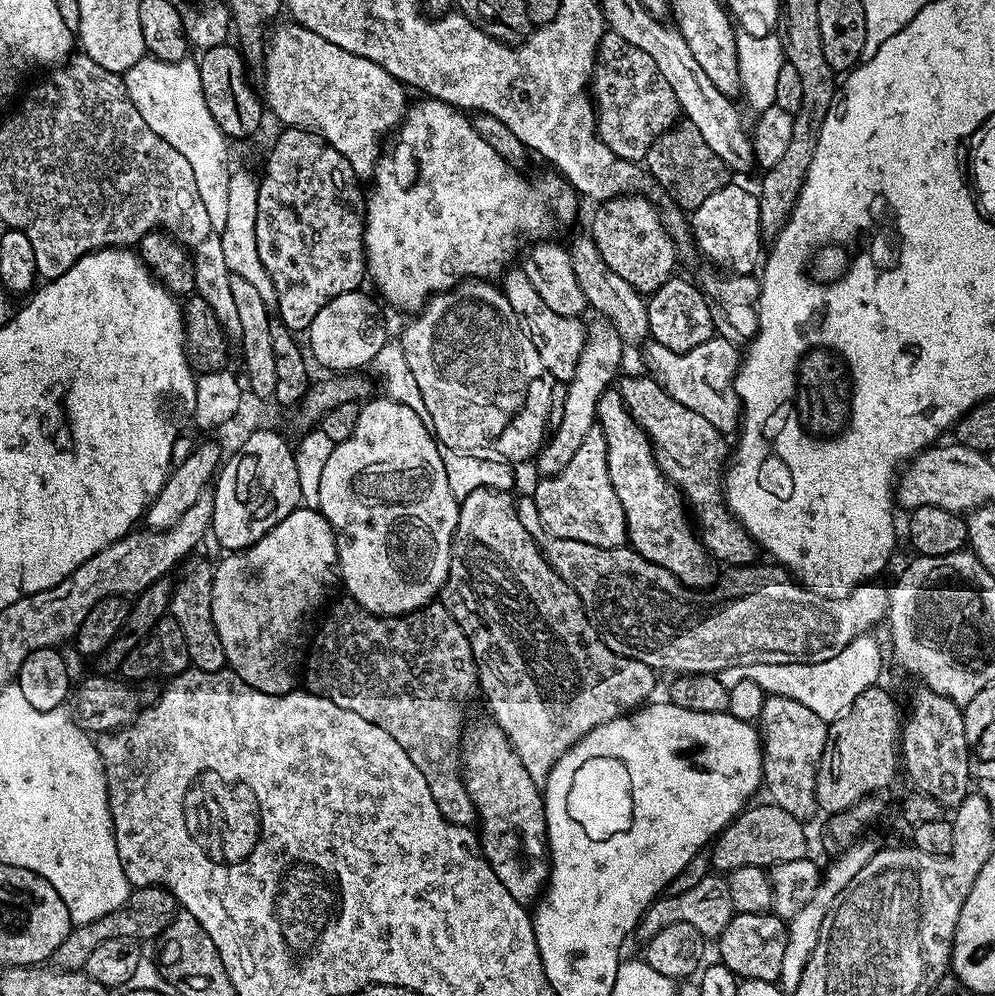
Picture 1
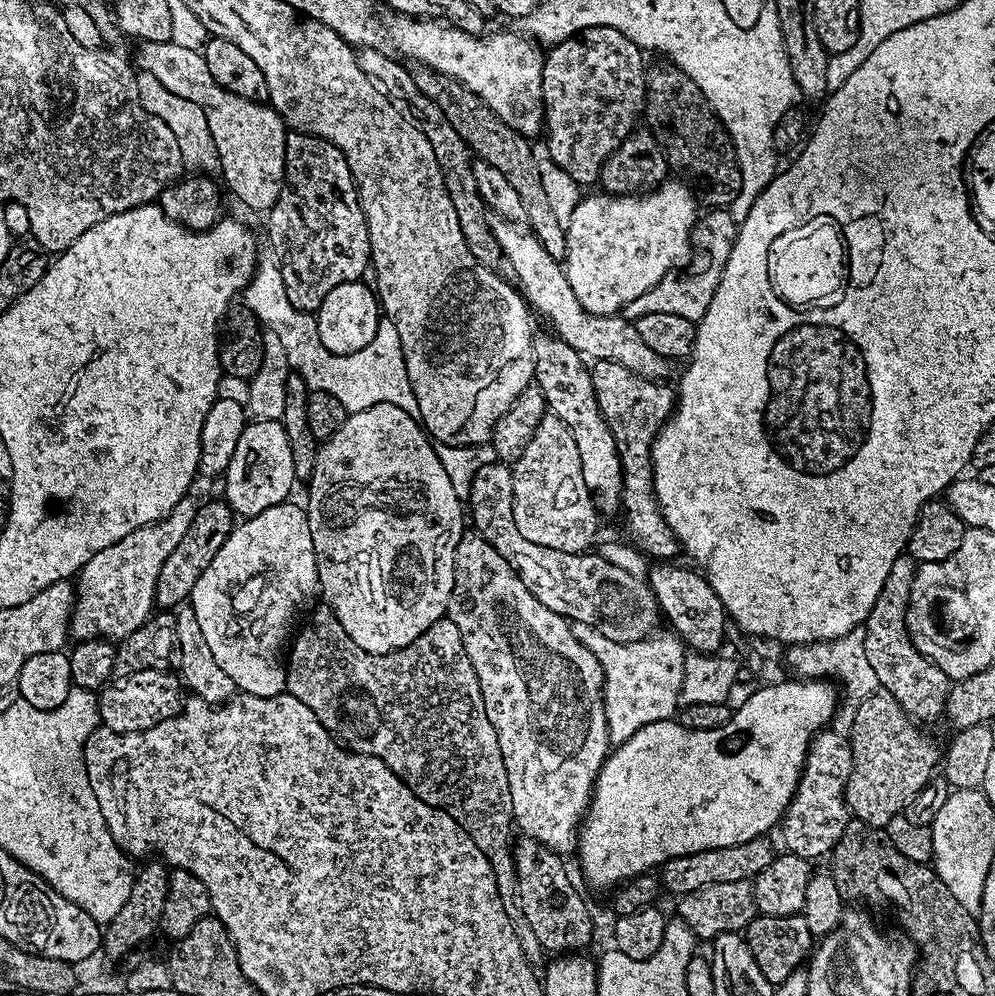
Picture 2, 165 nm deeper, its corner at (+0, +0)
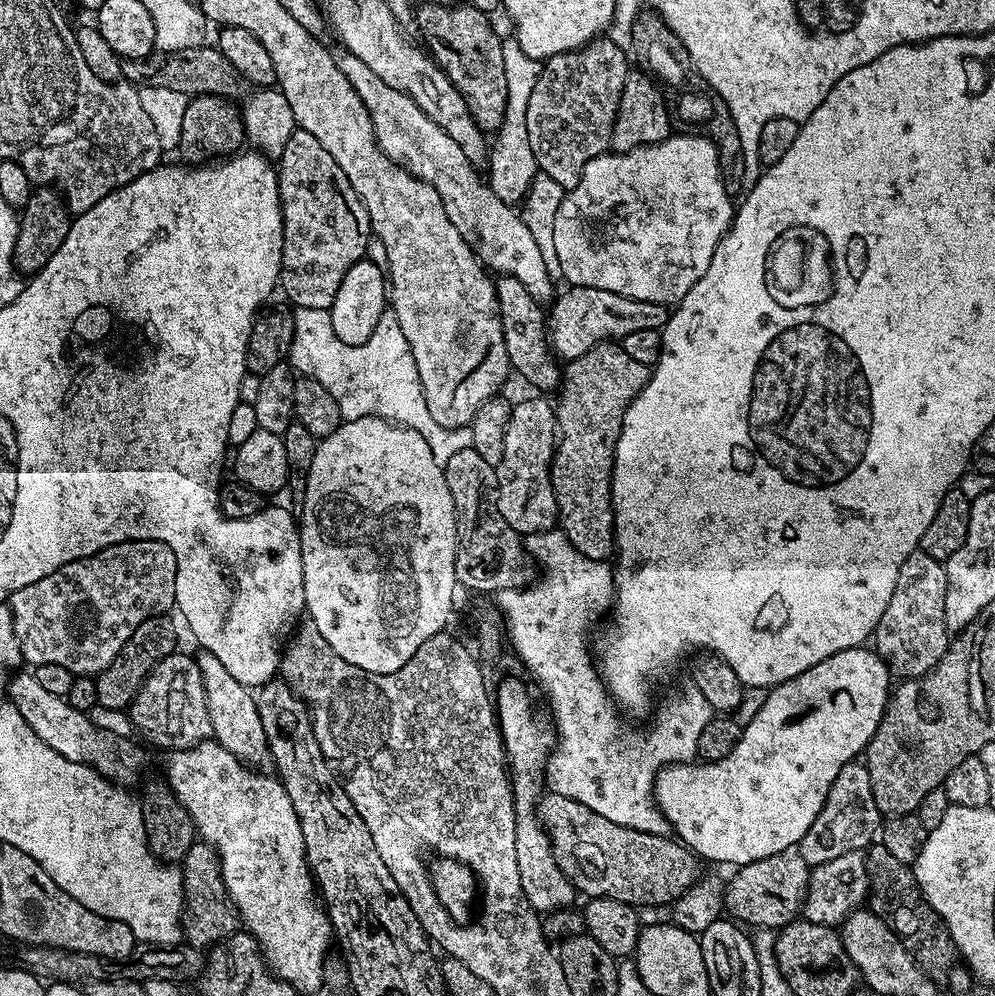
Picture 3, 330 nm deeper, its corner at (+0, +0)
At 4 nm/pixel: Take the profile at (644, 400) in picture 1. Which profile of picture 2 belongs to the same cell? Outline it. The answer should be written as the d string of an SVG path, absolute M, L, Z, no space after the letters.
M605 360L595 361L590 371L598 406L610 426L610 434L614 434L620 455L620 469L624 471L622 517L632 535L631 543L649 558L657 556L657 561L671 561L675 557L672 555L678 552L678 541L656 501L656 487L652 477L652 443L656 441L664 421L673 415L673 389L671 392L667 383L647 380L626 370L626 366Z

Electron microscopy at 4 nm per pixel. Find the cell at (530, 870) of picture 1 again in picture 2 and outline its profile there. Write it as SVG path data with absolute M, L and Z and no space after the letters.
M521 835L515 841L512 857L516 863L516 896L520 900L520 912L523 923L534 930L534 938L538 938L541 949L545 953L556 952L552 954L579 953L592 940L592 916L588 913L588 904L584 901L584 896L576 892L572 885L572 880L568 877L568 872L564 869L561 853L552 852L546 846L542 846L534 838Z

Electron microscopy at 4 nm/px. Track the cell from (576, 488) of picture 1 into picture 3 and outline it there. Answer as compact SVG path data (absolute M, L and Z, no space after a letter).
M532 394L529 400L512 404L512 413L502 442L502 460L496 465L498 486L494 507L516 532L545 532L557 527L556 499L552 485L552 459L556 453L558 429L556 410L543 395Z

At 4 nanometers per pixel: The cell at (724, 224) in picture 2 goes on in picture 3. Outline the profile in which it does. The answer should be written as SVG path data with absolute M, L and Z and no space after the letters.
M574 284L565 289L546 312L551 351L564 362L586 354L595 344L623 342L626 334L635 334L637 330L663 329L670 315L665 305L617 298L610 290L598 290L594 286Z

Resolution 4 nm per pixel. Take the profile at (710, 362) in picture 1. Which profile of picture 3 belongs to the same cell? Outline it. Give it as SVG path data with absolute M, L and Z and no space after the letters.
M347 54L338 60L342 74L354 86L358 98L366 106L370 114L372 129L376 135L376 145L396 164L425 180L434 190L438 190L438 198L442 198L442 206L446 210L446 218L454 222L454 226L464 236L466 243L474 245L474 251L481 263L493 273L501 276L513 276L530 290L532 297L542 306L553 299L554 282L546 272L545 263L534 237L526 228L521 213L511 204L502 202L494 190L478 173L477 165L462 154L462 146L438 126L438 122L430 122L426 114L402 90L394 90L394 86L386 86L366 62Z

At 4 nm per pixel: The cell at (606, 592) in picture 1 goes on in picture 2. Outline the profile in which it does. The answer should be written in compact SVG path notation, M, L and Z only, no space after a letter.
M497 462L482 466L473 476L472 488L466 500L470 505L471 523L472 520L476 523L475 531L482 538L486 538L486 542L490 542L490 546L494 546L502 554L502 558L506 558L508 565L520 575L524 585L544 606L550 606L550 610L554 610L565 620L590 626L619 644L633 644L657 631L659 624L656 623L662 620L660 606L656 603L656 595L651 587L641 577L622 570L622 566L614 566L614 562L606 562L606 558L593 554L591 551L550 550L546 546L526 542L526 538L518 534L518 526L514 526L512 469L509 465Z

